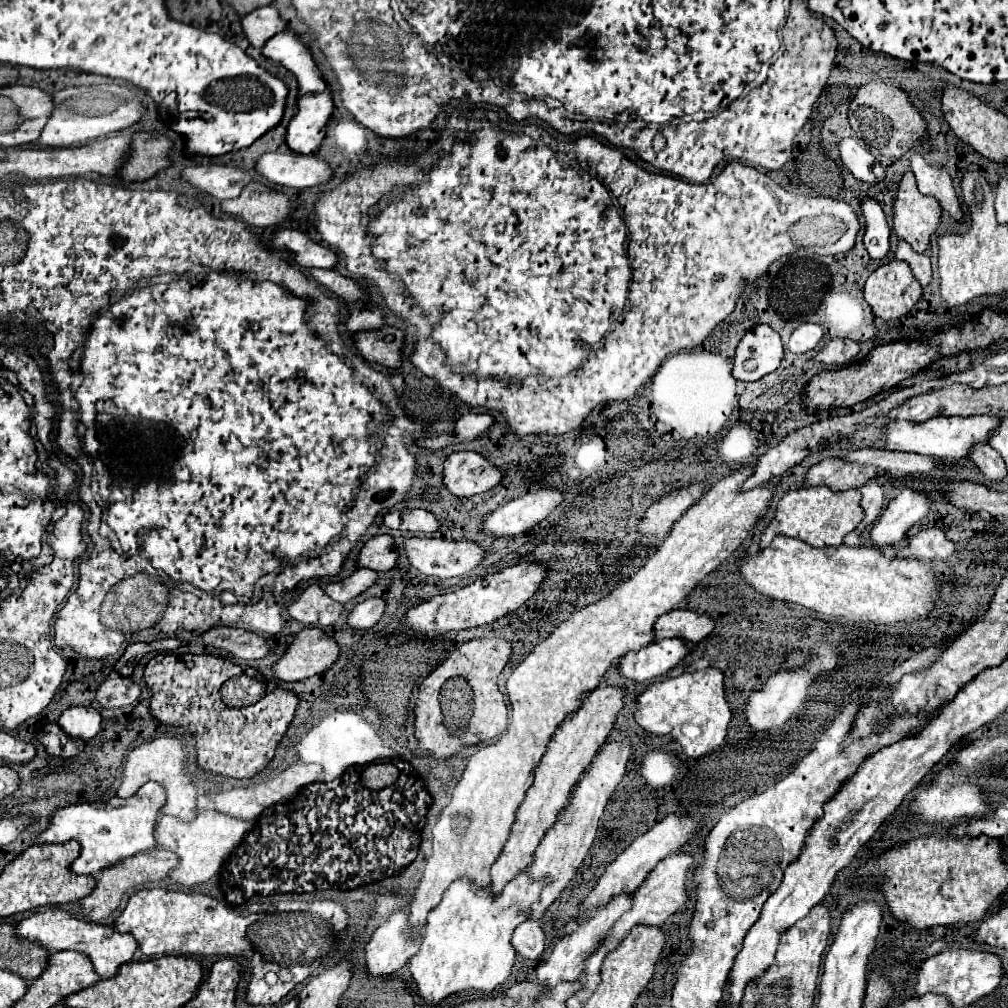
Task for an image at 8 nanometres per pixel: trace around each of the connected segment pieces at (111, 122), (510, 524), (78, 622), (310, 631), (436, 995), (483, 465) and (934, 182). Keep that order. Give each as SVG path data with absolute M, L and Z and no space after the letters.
M100 84L100 86L80 86L66 88L54 94L54 116L42 130L40 144L44 146L72 146L96 140L100 136L120 132L144 120L144 104L136 94L120 84Z
M552 486L524 494L486 516L482 522L482 534L494 534L498 538L528 532L530 528L546 520L548 514L562 502L564 494Z
M85 463L81 465L80 472L80 486L76 490L76 498L78 502L86 504L88 510L90 510L90 518L88 518L88 534L92 538L92 552L88 554L88 558L84 562L80 562L80 582L78 582L78 588L70 594L70 598L66 600L64 608L58 612L58 618L56 618L56 634L54 634L54 640L56 640L56 646L58 648L72 648L78 656L82 658L88 658L88 660L102 660L106 656L112 656L116 654L124 642L128 642L128 634L122 634L122 632L114 632L106 626L100 624L100 604L104 600L104 596L108 594L108 590L118 584L120 580L124 578L130 578L138 572L142 572L138 566L138 562L134 558L124 558L120 554L116 554L110 546L108 540L104 540L100 534L98 534L98 526L100 526L100 506L98 502L94 500L94 494L90 490L90 476L92 476L93 464Z
M304 628L272 670L278 680L300 682L332 668L338 652L340 648L332 636L320 628Z
M528 870L510 880L498 896L492 896L490 888L474 892L468 878L456 880L444 892L442 902L428 914L422 946L408 964L418 986L418 996L426 1004L436 1006L444 998L464 990L492 992L500 986L514 964L514 948L510 944L512 932L526 920L522 912L526 912L532 900L538 900L538 888L544 886L546 880L542 880L542 884L532 882Z
M454 452L444 462L444 484L458 498L470 498L496 488L504 470L478 452Z
M924 152L912 154L912 172L918 182L918 190L926 196L934 196L938 204L954 218L956 222L964 222L964 212L960 208L960 202L956 198L952 180L944 168L938 168L934 164L926 164Z

